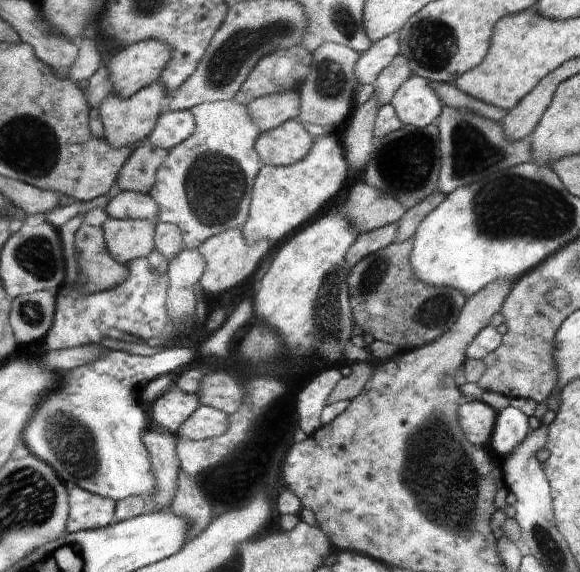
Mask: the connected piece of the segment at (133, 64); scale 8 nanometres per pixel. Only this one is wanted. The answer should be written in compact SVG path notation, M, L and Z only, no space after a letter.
M147 39L119 50L106 65L112 80L112 94L129 98L139 90L151 85L161 78L166 66L172 60L173 54L174 48L159 39Z

